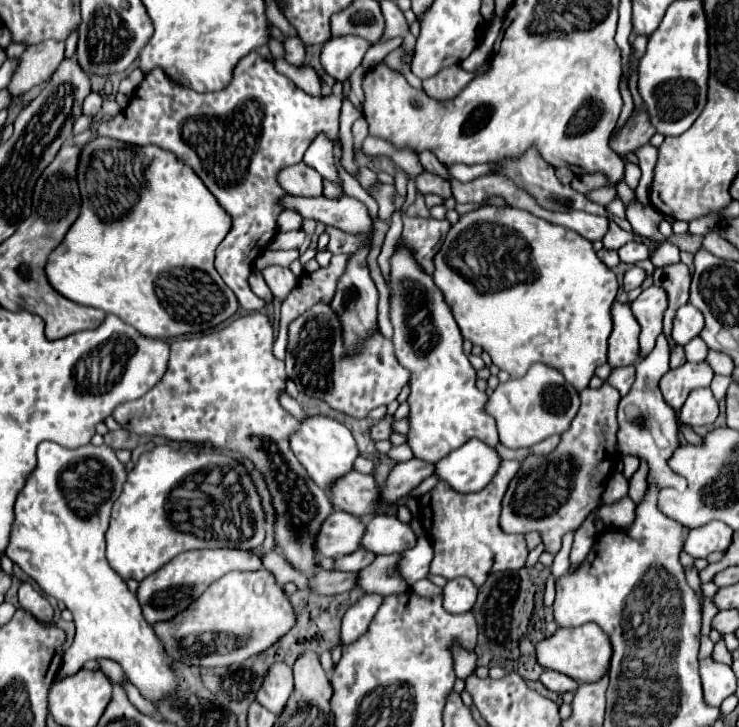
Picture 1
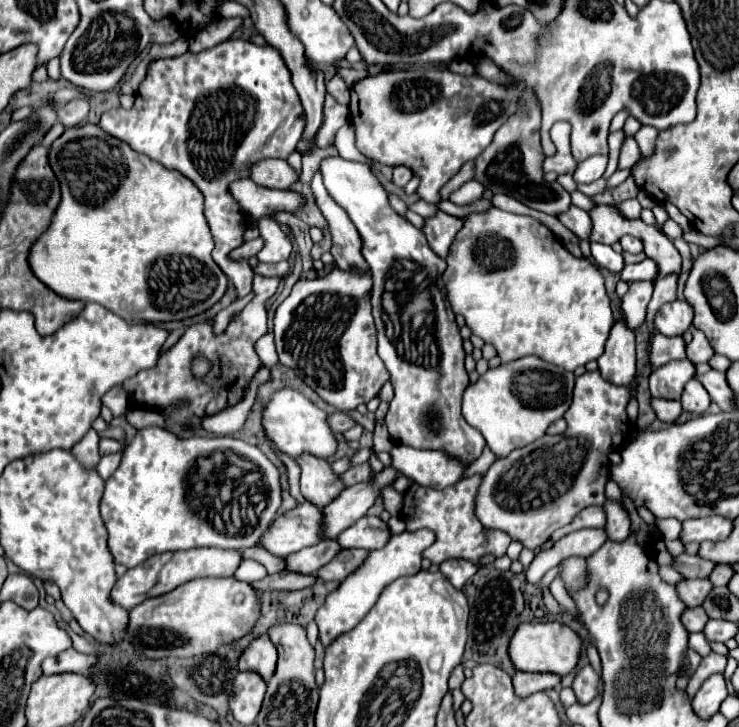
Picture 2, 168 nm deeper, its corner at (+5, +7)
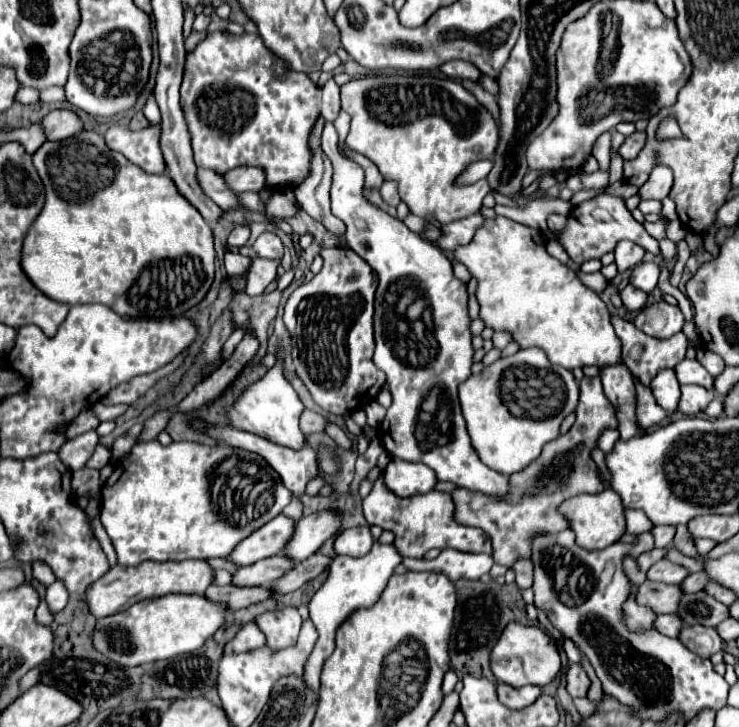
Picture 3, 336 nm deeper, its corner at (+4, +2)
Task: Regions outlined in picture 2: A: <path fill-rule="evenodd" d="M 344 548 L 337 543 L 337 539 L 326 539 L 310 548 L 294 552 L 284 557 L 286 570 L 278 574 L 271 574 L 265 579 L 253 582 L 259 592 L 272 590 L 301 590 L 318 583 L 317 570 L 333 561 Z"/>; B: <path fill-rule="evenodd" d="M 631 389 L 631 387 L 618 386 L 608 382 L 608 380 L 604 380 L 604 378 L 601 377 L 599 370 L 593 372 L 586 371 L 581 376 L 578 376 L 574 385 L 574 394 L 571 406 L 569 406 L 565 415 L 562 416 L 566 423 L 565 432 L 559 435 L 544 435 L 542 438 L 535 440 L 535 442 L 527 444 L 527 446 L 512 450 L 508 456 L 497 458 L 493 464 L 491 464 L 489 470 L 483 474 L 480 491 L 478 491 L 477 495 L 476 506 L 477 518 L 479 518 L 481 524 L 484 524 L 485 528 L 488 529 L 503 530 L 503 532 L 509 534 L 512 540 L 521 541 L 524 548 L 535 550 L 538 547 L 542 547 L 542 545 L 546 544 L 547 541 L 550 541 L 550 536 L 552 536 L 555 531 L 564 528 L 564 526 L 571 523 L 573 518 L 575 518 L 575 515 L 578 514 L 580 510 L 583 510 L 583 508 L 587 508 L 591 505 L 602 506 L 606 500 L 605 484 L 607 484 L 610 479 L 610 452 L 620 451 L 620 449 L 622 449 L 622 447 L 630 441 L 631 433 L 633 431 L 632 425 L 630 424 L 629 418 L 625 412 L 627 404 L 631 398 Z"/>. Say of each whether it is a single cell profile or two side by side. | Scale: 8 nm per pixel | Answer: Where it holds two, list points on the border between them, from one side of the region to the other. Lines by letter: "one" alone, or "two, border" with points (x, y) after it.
A: two, border (286, 569), (301, 573), (315, 573)
B: one

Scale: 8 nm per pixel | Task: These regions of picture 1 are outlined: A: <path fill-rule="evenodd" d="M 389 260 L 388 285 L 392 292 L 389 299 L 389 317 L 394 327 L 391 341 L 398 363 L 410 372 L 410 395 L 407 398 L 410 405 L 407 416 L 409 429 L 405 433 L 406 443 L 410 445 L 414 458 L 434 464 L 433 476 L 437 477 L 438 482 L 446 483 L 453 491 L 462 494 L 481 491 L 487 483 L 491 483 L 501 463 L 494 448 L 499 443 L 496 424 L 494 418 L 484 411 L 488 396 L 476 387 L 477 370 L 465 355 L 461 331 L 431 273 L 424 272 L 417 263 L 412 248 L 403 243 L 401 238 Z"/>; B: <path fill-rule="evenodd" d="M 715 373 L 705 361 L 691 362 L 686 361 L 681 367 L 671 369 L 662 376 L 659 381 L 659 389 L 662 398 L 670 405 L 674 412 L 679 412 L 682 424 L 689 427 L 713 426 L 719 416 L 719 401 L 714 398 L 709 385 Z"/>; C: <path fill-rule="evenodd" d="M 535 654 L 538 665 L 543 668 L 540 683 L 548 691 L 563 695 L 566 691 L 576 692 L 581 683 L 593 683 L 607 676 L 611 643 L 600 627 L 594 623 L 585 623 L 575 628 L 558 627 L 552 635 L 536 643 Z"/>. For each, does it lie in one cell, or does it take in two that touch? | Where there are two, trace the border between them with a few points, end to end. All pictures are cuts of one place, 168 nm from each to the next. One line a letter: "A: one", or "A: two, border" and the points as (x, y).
A: two, border (493, 447), (480, 439), (469, 438), (433, 463)
B: two, border (708, 387), (695, 388), (686, 397), (679, 412)
C: two, border (543, 670), (557, 670), (579, 683)

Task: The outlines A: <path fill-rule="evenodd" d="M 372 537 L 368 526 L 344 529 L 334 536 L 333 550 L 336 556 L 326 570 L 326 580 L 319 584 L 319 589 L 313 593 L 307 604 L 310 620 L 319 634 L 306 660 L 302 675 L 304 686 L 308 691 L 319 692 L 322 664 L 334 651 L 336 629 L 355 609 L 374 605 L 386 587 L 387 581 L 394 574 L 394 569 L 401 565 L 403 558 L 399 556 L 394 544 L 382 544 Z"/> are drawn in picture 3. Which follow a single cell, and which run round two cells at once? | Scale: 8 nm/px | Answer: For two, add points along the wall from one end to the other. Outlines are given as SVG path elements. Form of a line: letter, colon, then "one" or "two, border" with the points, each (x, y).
A: two, border (375, 541), (370, 546), (369, 551), (361, 556), (336, 556)

